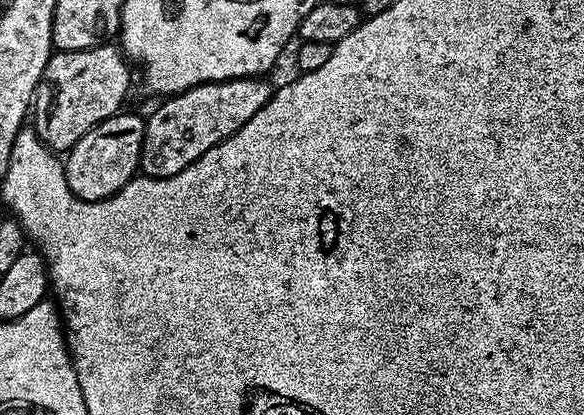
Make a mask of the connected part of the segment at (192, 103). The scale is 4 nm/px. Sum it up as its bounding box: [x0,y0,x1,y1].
[139,82,214,179]

